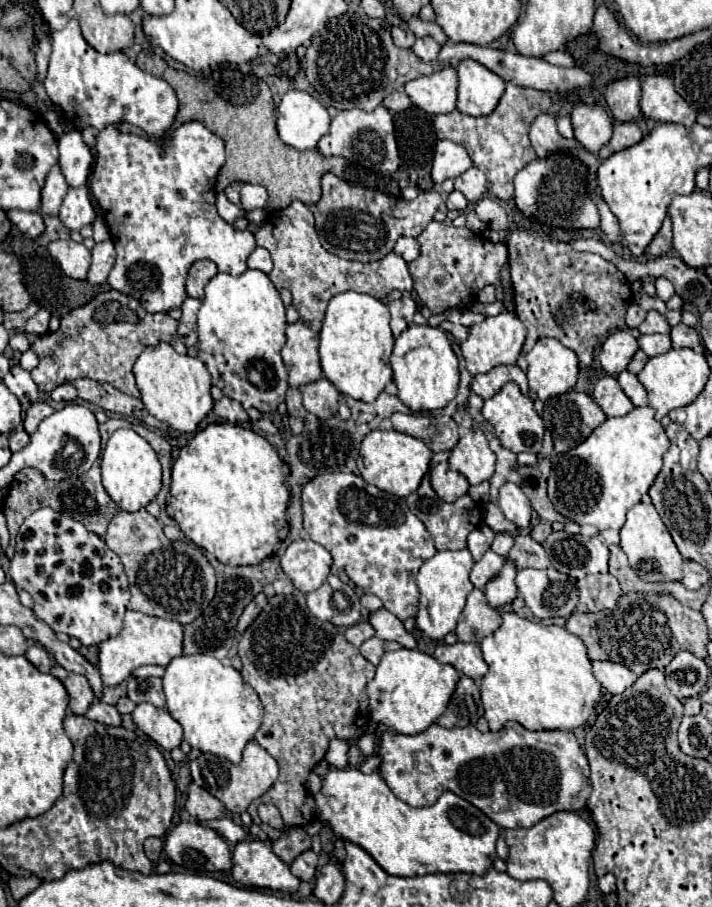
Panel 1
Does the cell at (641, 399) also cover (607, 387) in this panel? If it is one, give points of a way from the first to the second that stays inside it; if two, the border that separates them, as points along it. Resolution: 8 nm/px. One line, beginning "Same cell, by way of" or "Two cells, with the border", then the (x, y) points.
Two cells, with the border (616, 377), (617, 381), (619, 382), (619, 385), (621, 386), (621, 389), (623, 389), (625, 395), (627, 395), (627, 397), (631, 399), (634, 407)

